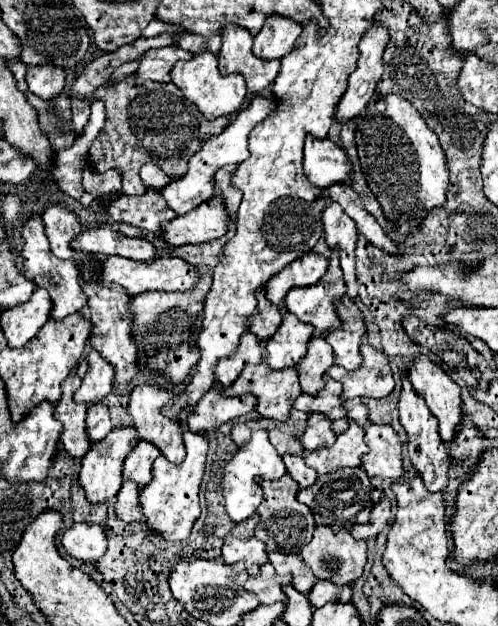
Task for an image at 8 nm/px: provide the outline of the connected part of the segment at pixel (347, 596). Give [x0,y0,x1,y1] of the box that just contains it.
[307,580,351,608]

